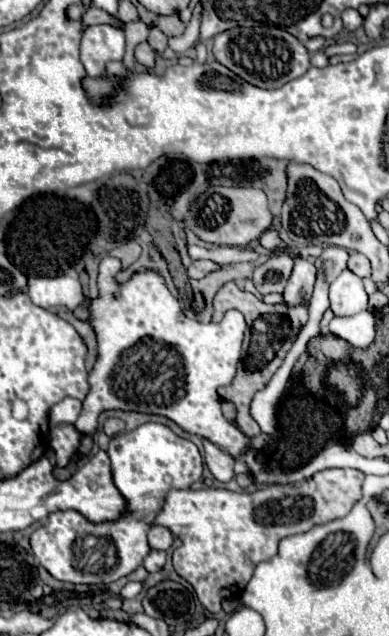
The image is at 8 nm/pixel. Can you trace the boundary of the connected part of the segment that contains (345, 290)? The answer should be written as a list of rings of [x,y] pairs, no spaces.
[[[344,269],[330,285],[330,309],[334,315],[354,315],[368,309],[368,293],[364,291],[362,279]]]

